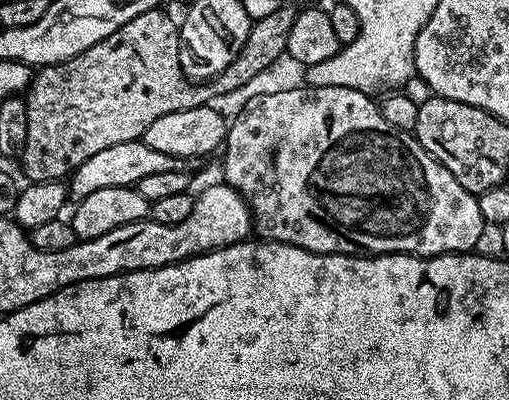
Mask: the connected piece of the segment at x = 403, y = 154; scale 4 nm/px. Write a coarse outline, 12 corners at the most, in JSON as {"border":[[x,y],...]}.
{"border":[[345,86],[249,95],[222,183],[317,254],[444,256],[485,223]]}

